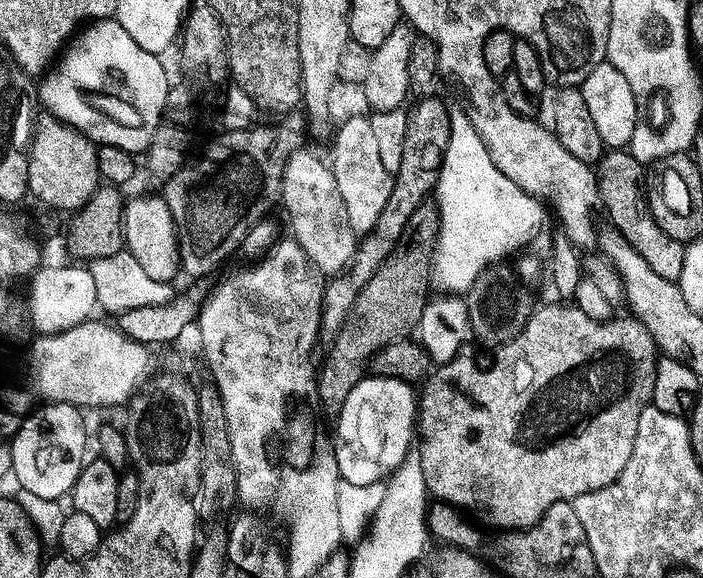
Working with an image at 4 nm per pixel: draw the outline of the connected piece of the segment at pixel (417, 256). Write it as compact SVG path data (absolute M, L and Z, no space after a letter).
M435 203L423 204L407 223L407 229L399 239L398 246L391 252L390 258L379 268L378 274L367 284L365 290L358 296L358 301L351 308L342 330L333 339L332 350L318 376L318 391L325 414L332 420L339 419L347 398L353 390L366 378L372 358L378 350L392 345L396 341L407 339L418 329L425 306L432 292L432 266L441 228L440 210Z

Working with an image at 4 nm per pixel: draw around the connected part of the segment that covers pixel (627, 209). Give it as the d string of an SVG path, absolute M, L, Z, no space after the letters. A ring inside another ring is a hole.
M628 150L609 151L598 165L598 179L600 198L603 207L605 209L608 207L609 218L616 223L613 224L615 231L621 232L636 247L638 254L646 258L654 274L659 274L661 278L667 280L677 281L682 278L686 246L670 238L651 216L649 199L644 191L646 170L640 161Z

